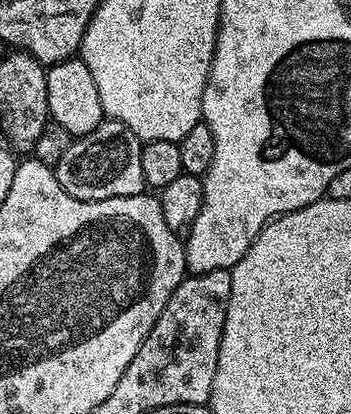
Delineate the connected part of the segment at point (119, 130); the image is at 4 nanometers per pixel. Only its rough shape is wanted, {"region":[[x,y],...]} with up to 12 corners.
{"region":[[104,118],[53,165],[82,200],[144,195],[144,141]]}

